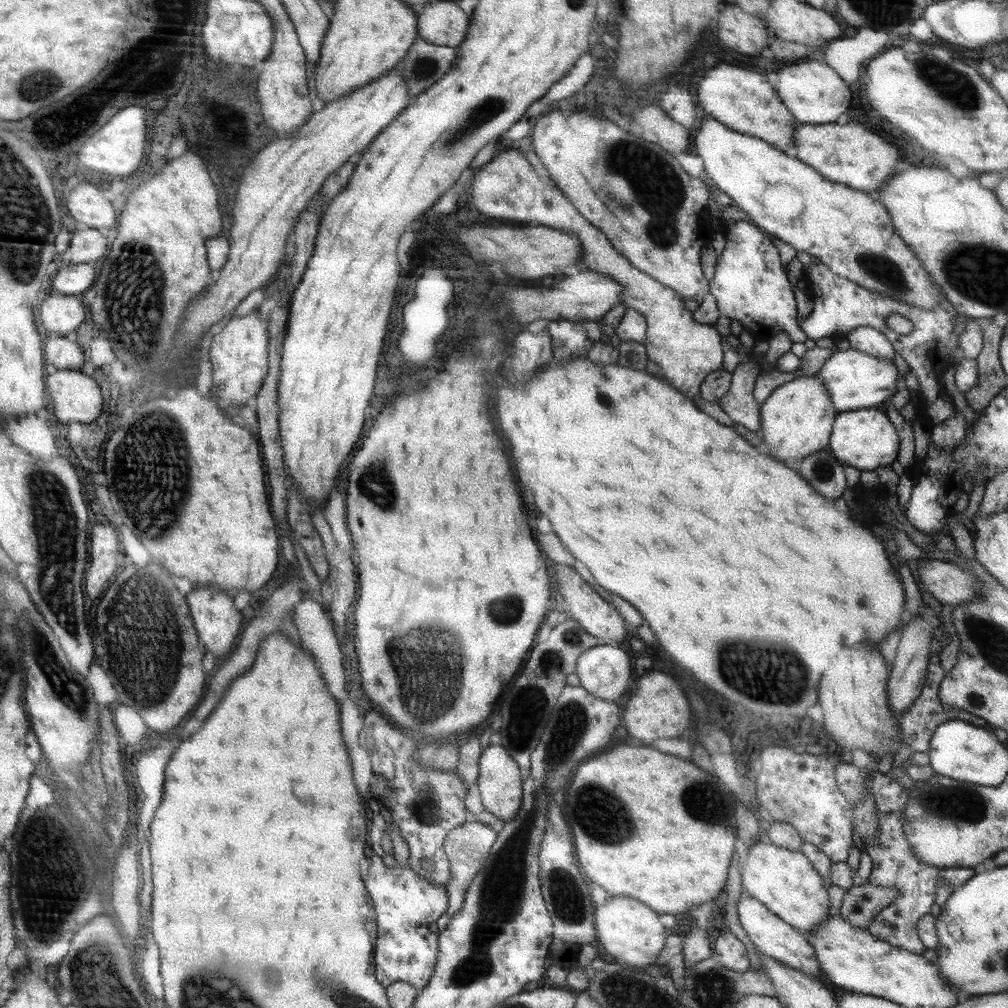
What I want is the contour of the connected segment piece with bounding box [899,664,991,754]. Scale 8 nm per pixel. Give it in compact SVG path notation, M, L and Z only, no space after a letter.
M933 664L933 666L927 670L927 676L925 676L925 686L923 686L921 694L915 698L915 702L913 702L913 704L911 704L911 706L903 712L903 716L899 718L899 728L901 728L903 742L905 742L907 746L911 746L911 750L915 750L915 752L925 752L925 754L927 754L927 752L929 752L929 740L931 740L931 736L933 736L935 728L937 728L939 724L943 724L943 722L953 720L953 718L959 718L959 720L969 722L969 724L979 726L979 728L991 728L991 726L989 726L989 722L985 722L983 718L963 716L959 708L943 706L943 704L939 702L939 686L941 686L941 682L943 682L943 678L945 678L945 676L947 676L947 672L945 672L941 666Z

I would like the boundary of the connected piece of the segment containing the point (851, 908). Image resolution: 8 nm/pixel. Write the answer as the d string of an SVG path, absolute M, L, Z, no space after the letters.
M853 886L845 892L843 904L839 906L839 916L855 928L869 928L875 916L889 906L899 896L897 888L881 888L881 886Z

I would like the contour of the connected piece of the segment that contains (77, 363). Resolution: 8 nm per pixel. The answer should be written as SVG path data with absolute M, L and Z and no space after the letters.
M51 336L47 340L47 364L57 370L75 370L85 364L87 356L83 348L77 342L71 342L69 338Z

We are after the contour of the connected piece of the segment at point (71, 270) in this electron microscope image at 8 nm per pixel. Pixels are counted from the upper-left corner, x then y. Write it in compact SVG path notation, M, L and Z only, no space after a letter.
M69 264L67 268L59 266L57 276L53 276L53 280L55 280L53 284L55 284L57 292L63 292L63 294L81 294L81 292L89 290L97 282L97 270L91 264Z

